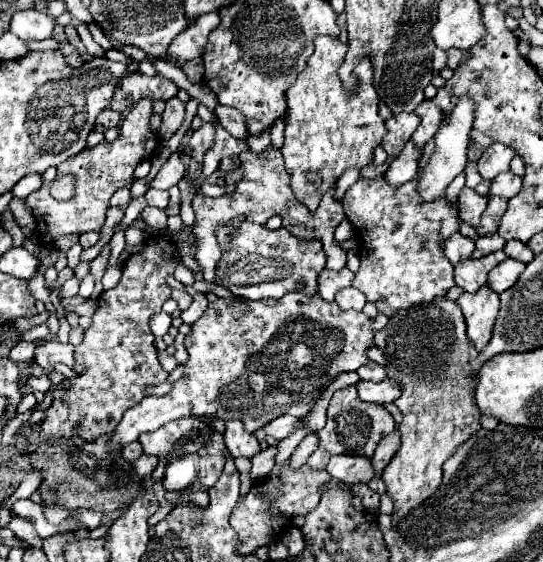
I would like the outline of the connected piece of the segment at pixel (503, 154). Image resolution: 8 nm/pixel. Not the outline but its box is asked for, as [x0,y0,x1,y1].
[477,143,515,179]

